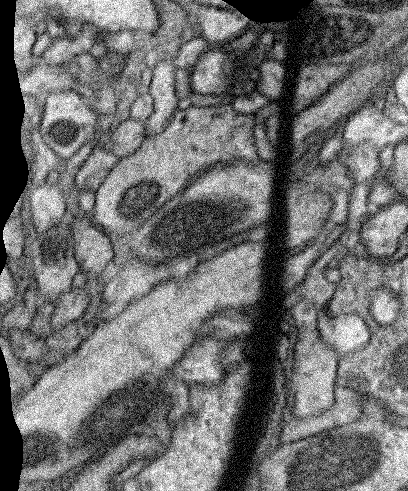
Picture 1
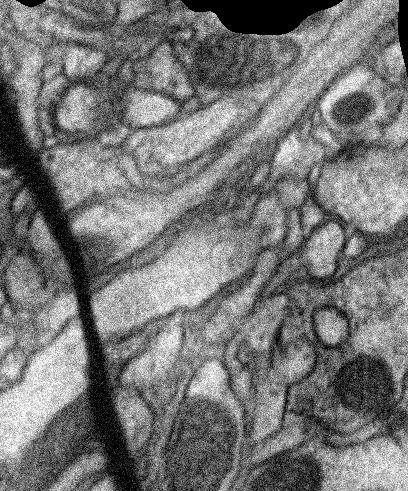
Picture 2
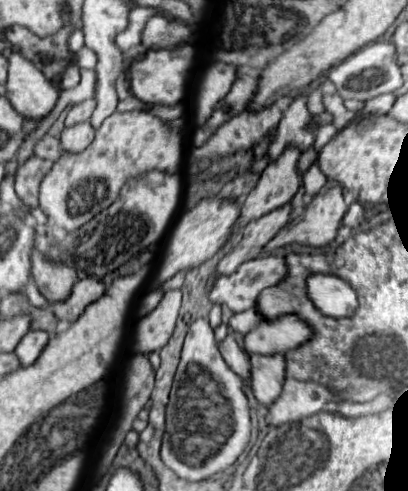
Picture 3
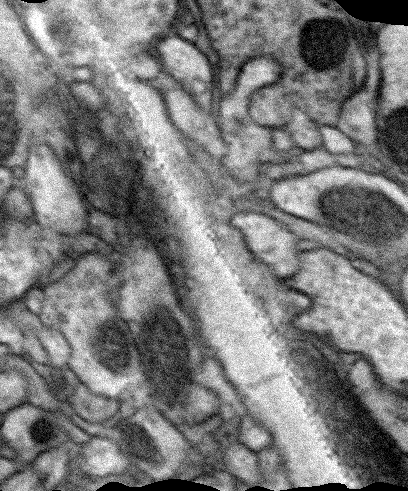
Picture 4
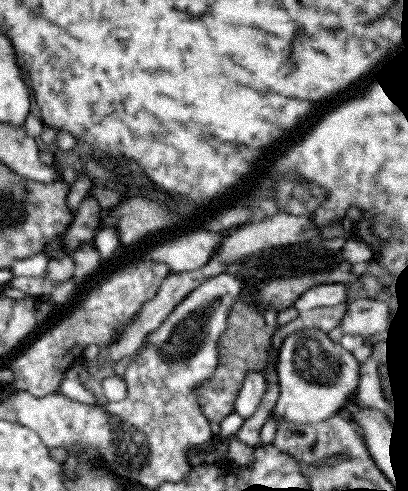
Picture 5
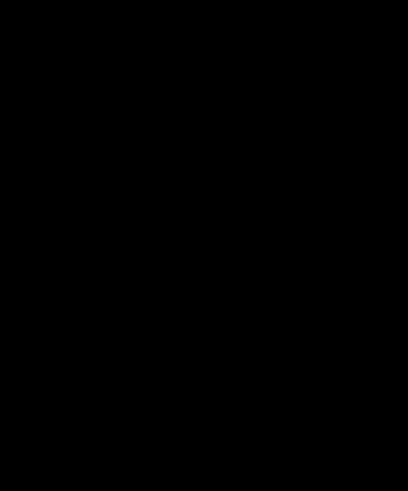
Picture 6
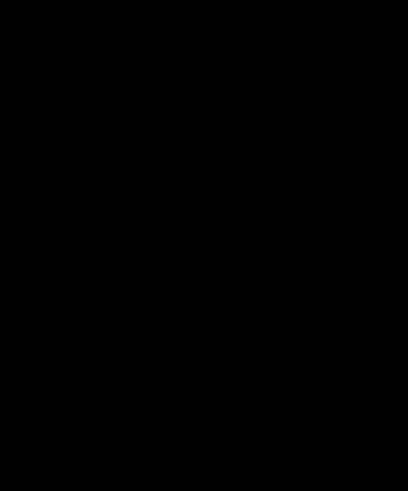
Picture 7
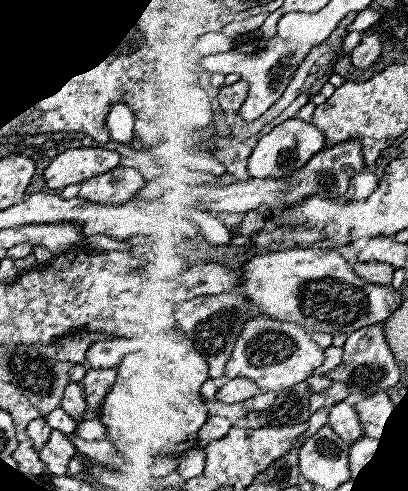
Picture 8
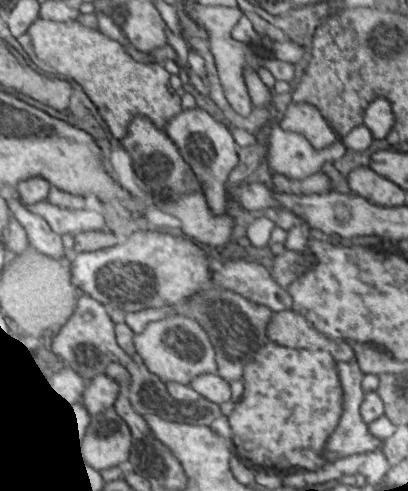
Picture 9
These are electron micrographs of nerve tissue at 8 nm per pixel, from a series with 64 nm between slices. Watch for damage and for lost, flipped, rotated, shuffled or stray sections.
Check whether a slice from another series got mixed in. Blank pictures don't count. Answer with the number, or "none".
5

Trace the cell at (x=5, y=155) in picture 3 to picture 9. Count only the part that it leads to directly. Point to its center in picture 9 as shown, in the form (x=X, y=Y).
(x=106, y=442)

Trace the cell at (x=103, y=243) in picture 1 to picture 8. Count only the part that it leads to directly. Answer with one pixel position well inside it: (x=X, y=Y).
(x=376, y=272)

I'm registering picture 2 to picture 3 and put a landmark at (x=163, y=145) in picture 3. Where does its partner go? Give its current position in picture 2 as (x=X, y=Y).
(x=97, y=178)

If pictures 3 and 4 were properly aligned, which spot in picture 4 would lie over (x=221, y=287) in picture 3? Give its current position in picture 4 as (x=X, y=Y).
(x=243, y=160)

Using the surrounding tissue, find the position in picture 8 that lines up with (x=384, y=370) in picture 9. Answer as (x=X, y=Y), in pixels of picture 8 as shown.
(x=63, y=362)

